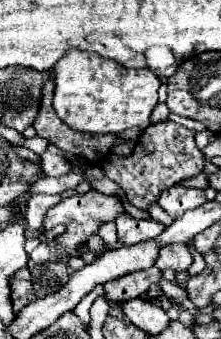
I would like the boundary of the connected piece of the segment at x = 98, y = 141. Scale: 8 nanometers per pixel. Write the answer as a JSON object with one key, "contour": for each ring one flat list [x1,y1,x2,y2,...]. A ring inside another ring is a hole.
{"contour":[[52,79,50,83,50,91,48,95,42,95,42,105,40,105,40,113,34,121,34,129,40,137,48,139,50,143,54,143,56,147,60,147,62,151,68,151,80,159,84,159,86,163,102,163,108,158,112,143,119,137,118,134,106,135,90,135,86,133,78,133,70,127,66,127,66,123,62,123,62,119,58,119,58,115,54,113,52,107]]}

